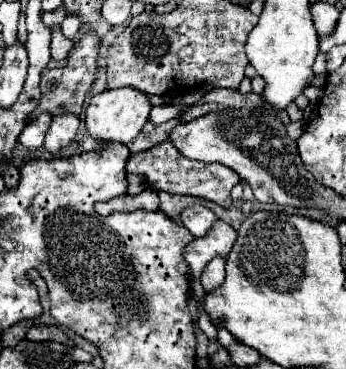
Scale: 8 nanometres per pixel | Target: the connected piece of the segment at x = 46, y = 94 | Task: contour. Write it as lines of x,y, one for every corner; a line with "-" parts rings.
86,33
78,43
74,43
74,47
70,51
70,53
80,53
80,57
70,55
66,67
50,69
50,71
44,71
42,73
42,79
40,79
42,101
40,101
38,109
34,111
34,115
30,117
30,121
38,113
42,113
42,111
50,111
52,115
58,115
58,113
74,113
74,115
80,115
82,113
84,97
90,91
90,85
96,81
96,73
98,73
98,49
100,49
100,45
102,43
100,43
100,37
96,33

